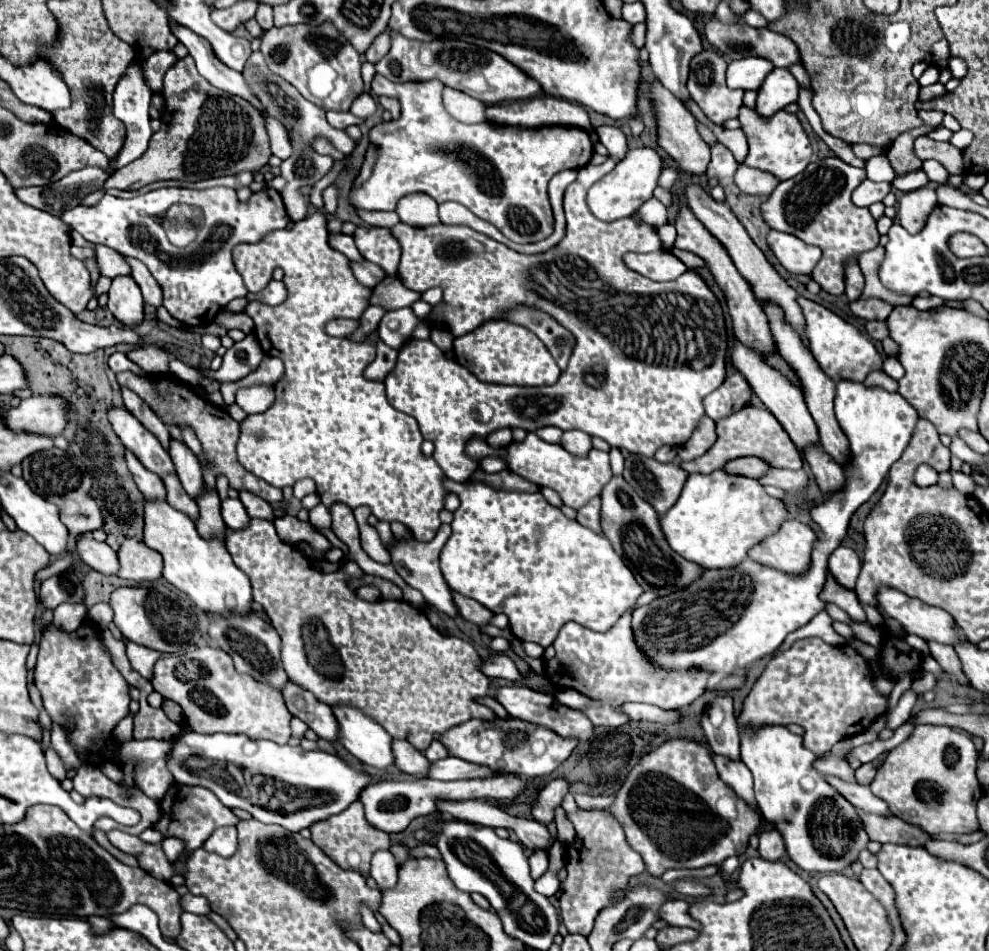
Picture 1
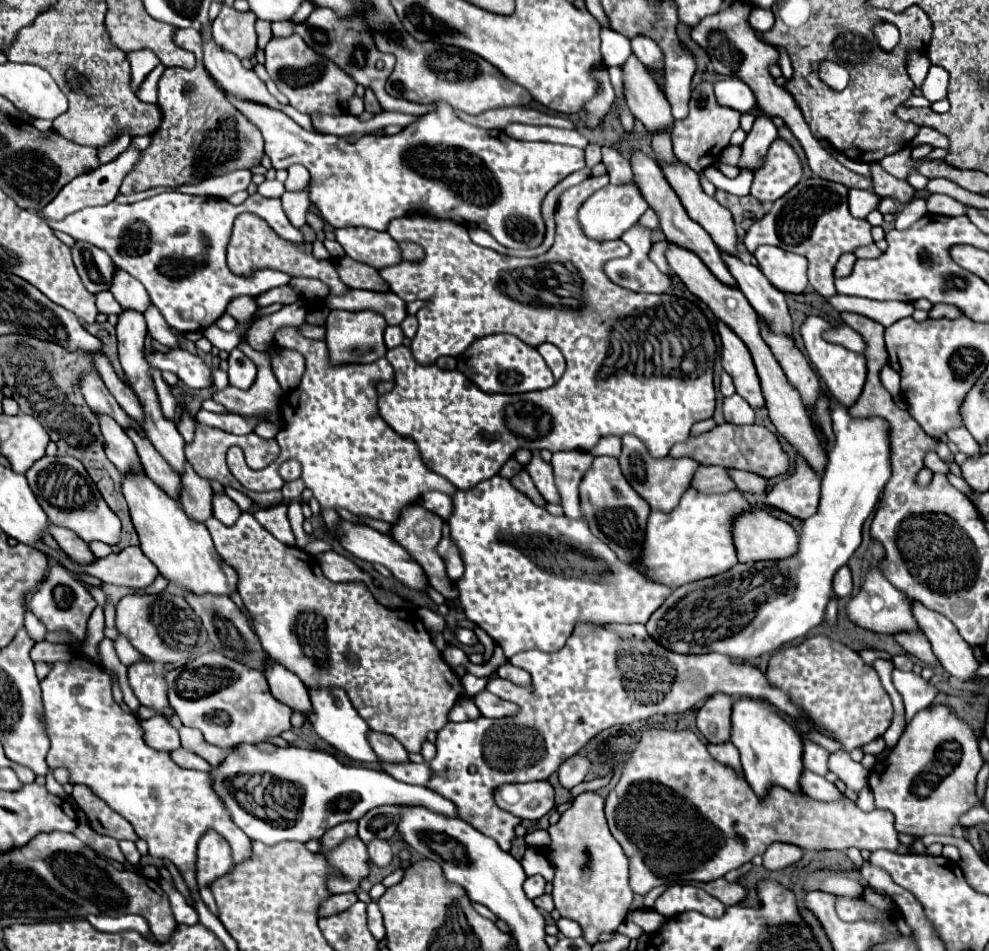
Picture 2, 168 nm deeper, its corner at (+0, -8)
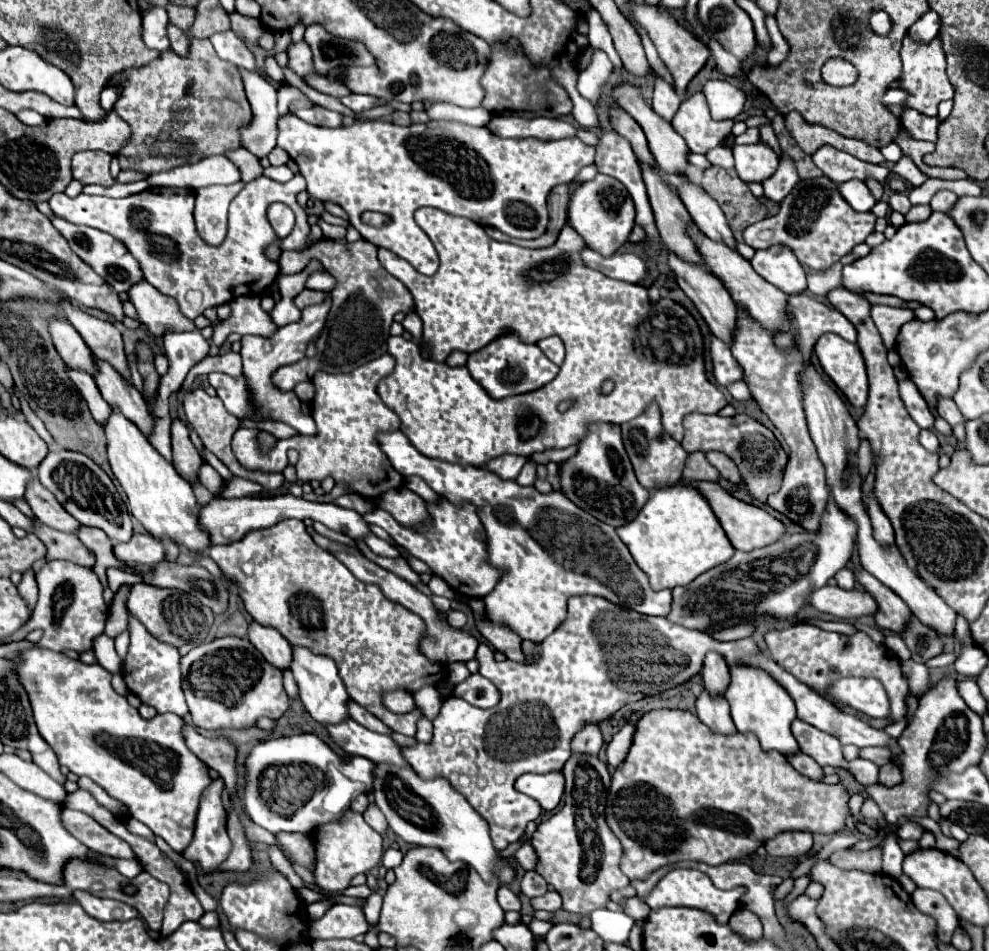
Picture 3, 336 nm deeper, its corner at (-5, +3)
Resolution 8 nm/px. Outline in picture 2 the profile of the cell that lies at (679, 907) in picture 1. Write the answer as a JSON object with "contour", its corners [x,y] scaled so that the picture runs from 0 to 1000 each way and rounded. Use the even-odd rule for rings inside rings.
{"contour":[[[658,956],[638,958],[638,960],[634,962],[634,966],[640,968],[640,971],[644,971],[654,982],[663,981],[666,975],[670,975],[670,971],[674,968],[670,962],[666,962],[664,958],[658,958]]]}

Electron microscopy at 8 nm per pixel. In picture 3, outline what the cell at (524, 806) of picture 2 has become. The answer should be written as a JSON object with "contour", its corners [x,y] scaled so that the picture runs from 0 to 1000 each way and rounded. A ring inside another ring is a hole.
{"contour":[[[568,812],[528,814],[522,820],[522,831],[544,841],[550,852],[560,852],[570,835],[570,816]]]}

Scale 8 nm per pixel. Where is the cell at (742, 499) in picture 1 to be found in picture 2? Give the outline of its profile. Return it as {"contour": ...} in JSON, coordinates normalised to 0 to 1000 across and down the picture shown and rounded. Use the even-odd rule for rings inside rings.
{"contour":[[[697,512],[687,531],[676,537],[658,537],[652,560],[652,575],[648,594],[652,607],[660,613],[687,617],[705,609],[727,605],[745,594],[745,579],[741,571],[741,550],[747,542],[757,539],[761,533],[745,514],[733,521],[715,521]]]}

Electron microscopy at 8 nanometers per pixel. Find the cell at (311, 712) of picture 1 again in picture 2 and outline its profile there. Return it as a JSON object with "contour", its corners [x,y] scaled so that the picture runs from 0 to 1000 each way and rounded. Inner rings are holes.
{"contour":[[[274,695],[270,703],[268,703],[268,712],[272,716],[276,733],[286,741],[294,743],[296,748],[302,748],[310,756],[314,748],[314,739],[312,739],[312,725],[306,720],[306,716],[278,695]]]}

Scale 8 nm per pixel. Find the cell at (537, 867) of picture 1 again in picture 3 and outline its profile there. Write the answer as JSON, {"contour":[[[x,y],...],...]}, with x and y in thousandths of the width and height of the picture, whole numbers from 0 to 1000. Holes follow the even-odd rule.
{"contour":[[[538,915],[538,917],[532,917],[532,919],[528,921],[526,938],[528,938],[530,942],[534,942],[534,944],[542,944],[542,942],[548,942],[548,940],[554,938],[552,932],[554,932],[552,925]]]}

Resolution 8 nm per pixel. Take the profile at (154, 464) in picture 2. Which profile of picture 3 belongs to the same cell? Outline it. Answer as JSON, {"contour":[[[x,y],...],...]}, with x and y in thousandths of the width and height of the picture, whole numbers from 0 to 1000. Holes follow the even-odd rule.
{"contour":[[[99,379],[99,395],[95,395],[95,400],[99,404],[99,410],[103,412],[103,419],[111,427],[117,425],[119,429],[123,429],[123,435],[150,458],[154,450],[152,448],[154,437],[148,429],[146,419],[138,412],[138,408],[123,395],[119,395],[119,391],[115,391],[115,387],[105,379]]]}

